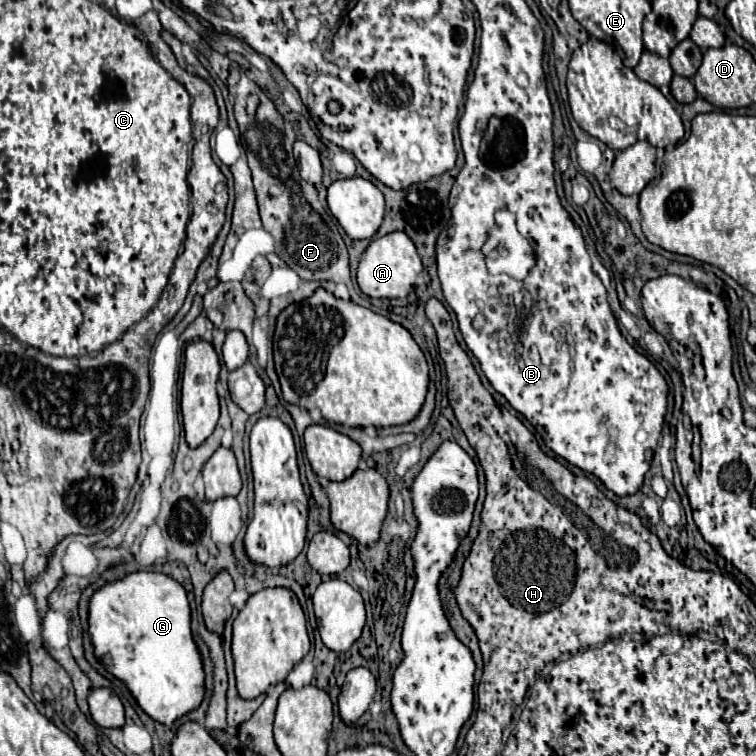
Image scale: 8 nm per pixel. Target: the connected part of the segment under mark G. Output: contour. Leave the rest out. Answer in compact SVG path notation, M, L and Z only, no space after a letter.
M136 571L104 583L88 601L88 635L96 659L116 679L124 681L136 703L154 721L172 725L184 713L196 709L204 697L204 669L190 631L190 607L184 587L164 573Z

